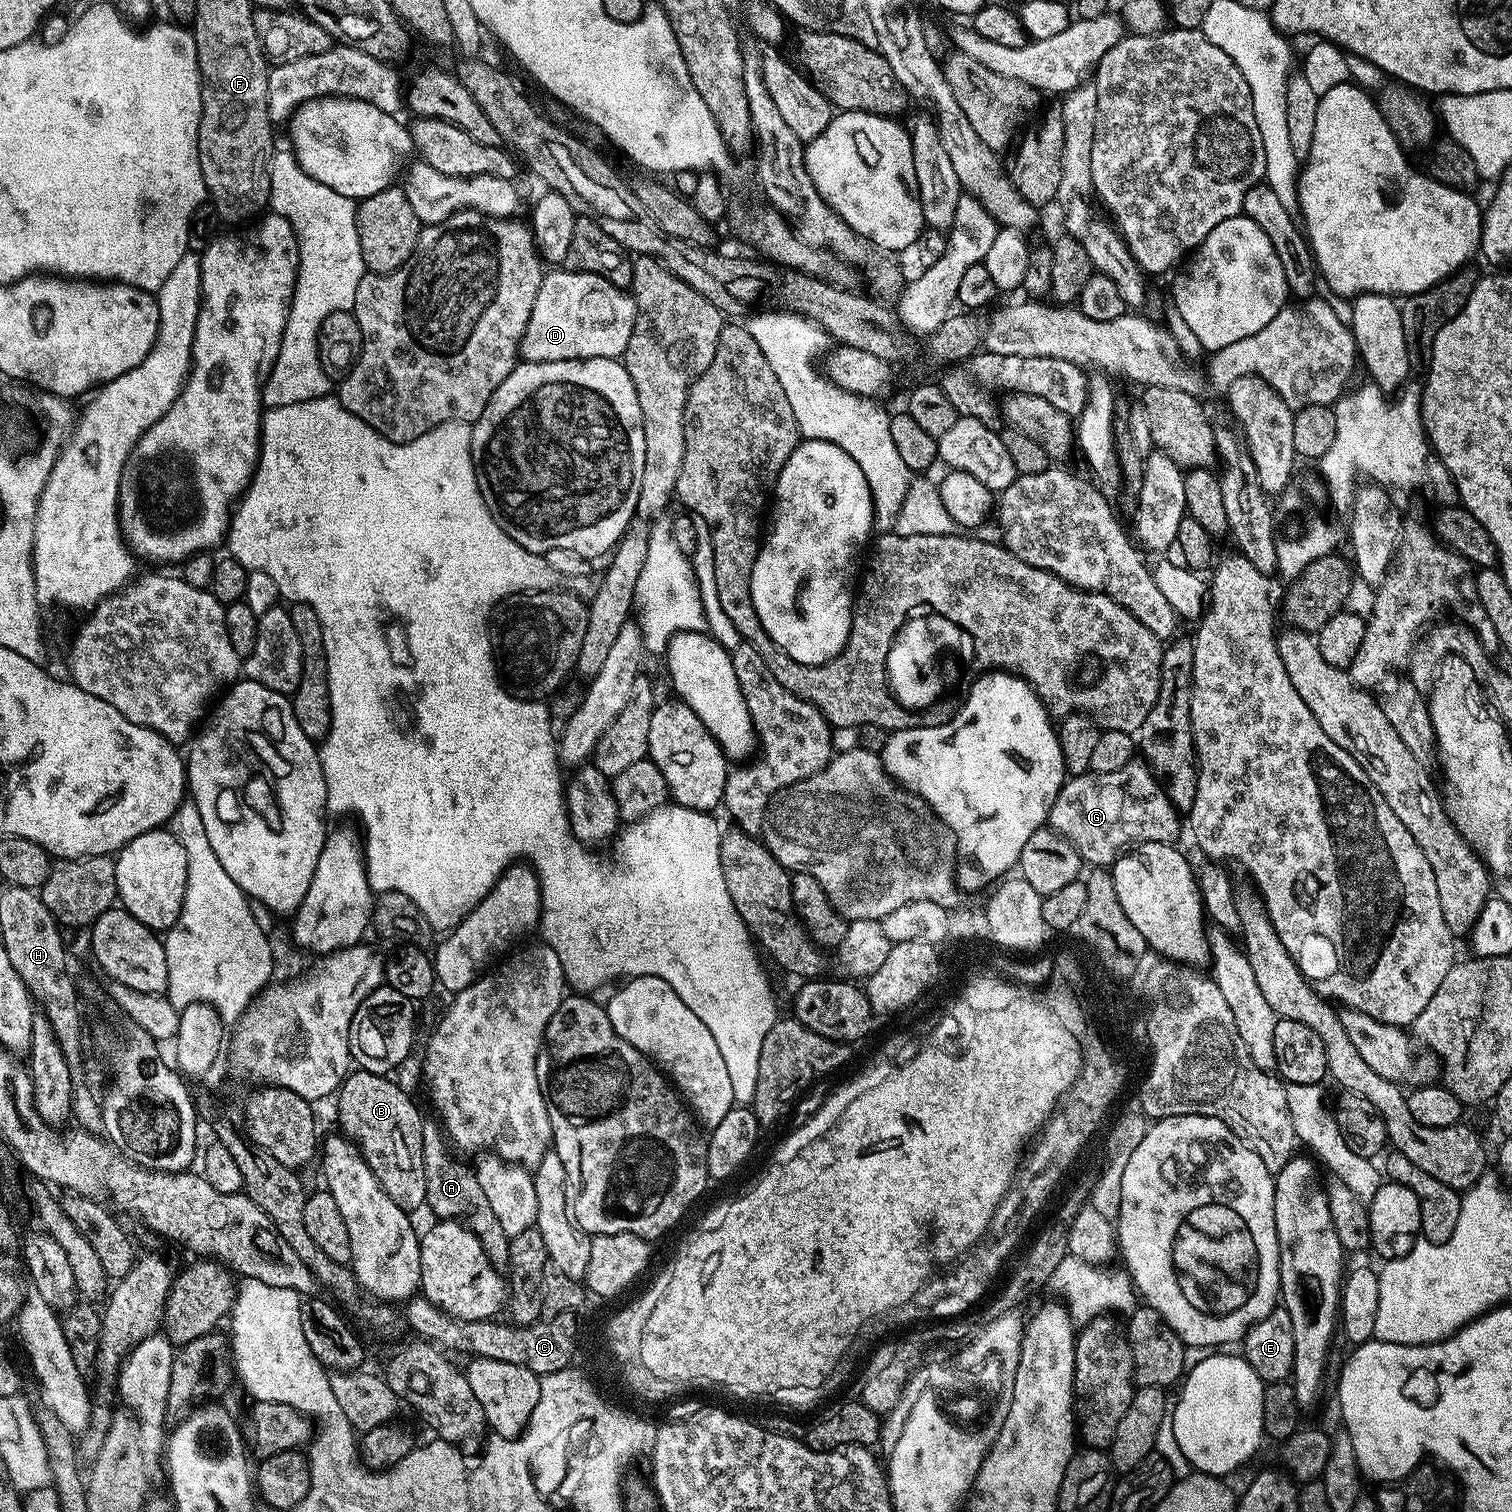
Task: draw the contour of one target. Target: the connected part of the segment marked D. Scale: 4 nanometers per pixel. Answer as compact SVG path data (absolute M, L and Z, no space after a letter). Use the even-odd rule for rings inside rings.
M548 271L540 277L538 298L534 298L534 310L520 343L520 356L530 364L623 357L636 321L636 299L631 291L614 286L598 274Z

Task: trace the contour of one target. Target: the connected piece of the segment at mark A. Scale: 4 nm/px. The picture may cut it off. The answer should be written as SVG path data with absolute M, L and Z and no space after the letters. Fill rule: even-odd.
M425 1119L422 1130L422 1166L426 1174L424 1202L427 1211L432 1211L433 1217L442 1220L458 1220L464 1223L478 1238L478 1242L482 1242L492 1264L507 1265L510 1238L506 1230L502 1230L482 1185L478 1183L475 1167L471 1163L463 1164L459 1160L461 1157L454 1151L443 1127L435 1119L431 1119Z

